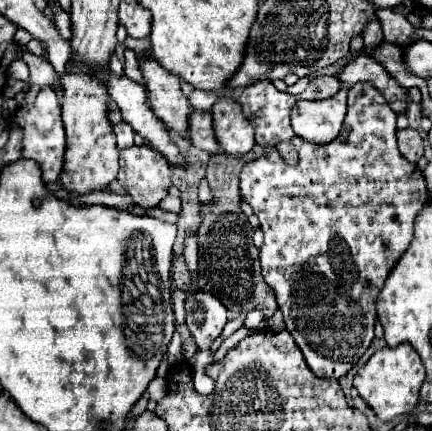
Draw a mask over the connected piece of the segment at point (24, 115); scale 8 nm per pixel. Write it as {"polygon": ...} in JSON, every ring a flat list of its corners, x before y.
{"polygon":[[49,86,42,88,32,104,23,104,16,110,16,122,24,128,22,156,40,164,46,182,56,182,62,174,66,152,66,136,60,120,60,102,56,92]]}

